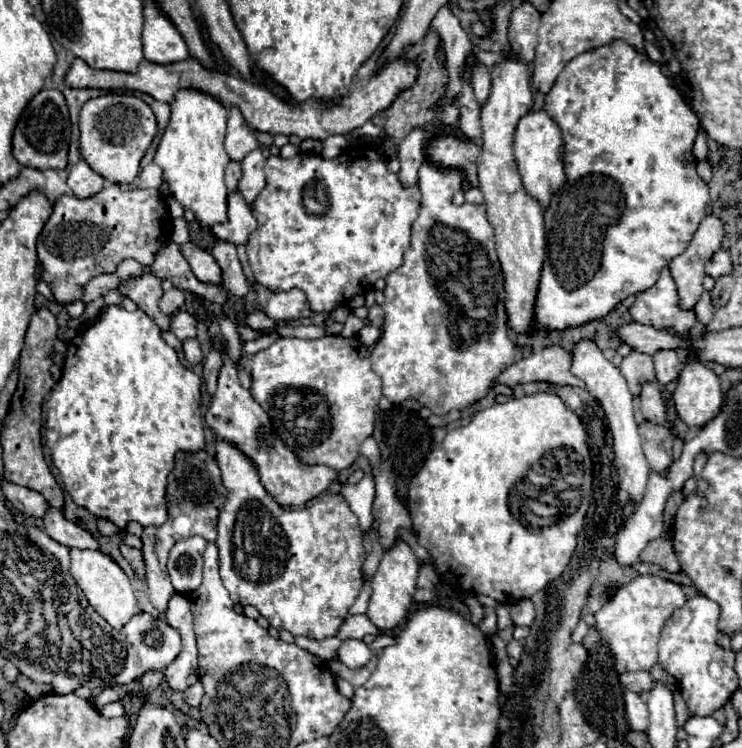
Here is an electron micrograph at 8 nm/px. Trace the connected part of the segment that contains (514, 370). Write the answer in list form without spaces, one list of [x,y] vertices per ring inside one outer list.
[[[547,346],[543,350],[531,352],[505,368],[497,382],[515,388],[527,382],[549,382],[559,386],[585,386],[577,376],[571,374],[571,354],[561,346]]]

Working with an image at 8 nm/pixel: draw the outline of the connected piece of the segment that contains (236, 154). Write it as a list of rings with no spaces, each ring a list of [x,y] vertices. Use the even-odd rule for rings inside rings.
[[[231,108],[227,120],[227,138],[225,138],[225,150],[229,158],[241,162],[255,148],[257,148],[257,140],[253,138],[241,112],[237,108]]]

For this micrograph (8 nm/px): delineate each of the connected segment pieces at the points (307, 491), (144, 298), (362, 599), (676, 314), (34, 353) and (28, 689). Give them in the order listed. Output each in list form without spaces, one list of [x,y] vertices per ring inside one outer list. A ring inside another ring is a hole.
[[[221,350],[221,354],[225,356],[225,360],[219,370],[217,392],[205,414],[207,424],[217,434],[217,438],[223,436],[223,440],[231,440],[233,444],[239,444],[239,448],[243,448],[243,452],[247,452],[247,456],[251,456],[251,460],[257,464],[261,484],[281,506],[307,504],[311,498],[315,498],[323,490],[327,490],[327,486],[335,480],[335,470],[331,470],[327,466],[305,466],[299,462],[299,458],[275,434],[267,412],[253,400],[251,392],[239,384],[237,368],[231,362],[231,358],[227,356],[227,350]]]
[[[141,276],[139,280],[131,280],[127,288],[119,288],[123,296],[129,296],[133,302],[141,306],[141,310],[155,320],[155,324],[161,330],[169,330],[169,316],[161,314],[157,308],[157,302],[163,294],[161,290],[161,280],[155,280],[155,276]]]
[[[365,580],[359,596],[348,611],[348,617],[356,614],[366,614],[371,592],[371,580]]]
[[[669,268],[661,270],[659,280],[651,288],[637,294],[629,314],[639,324],[649,324],[657,330],[673,330],[679,336],[687,336],[697,324],[695,312],[679,306],[677,286],[669,274]]]
[[[39,308],[31,316],[25,336],[25,346],[19,358],[19,386],[11,398],[9,412],[1,424],[5,480],[41,492],[47,498],[47,502],[57,510],[63,508],[63,490],[53,478],[41,452],[41,404],[45,394],[55,386],[55,380],[51,378],[51,366],[53,364],[63,366],[65,348],[67,348],[65,342],[57,338],[57,322],[51,318],[51,310]]]
[[[19,674],[17,676],[17,686],[25,691],[33,700],[38,700],[39,698],[49,694],[51,692],[51,684],[37,684],[33,680],[29,680],[27,676]]]

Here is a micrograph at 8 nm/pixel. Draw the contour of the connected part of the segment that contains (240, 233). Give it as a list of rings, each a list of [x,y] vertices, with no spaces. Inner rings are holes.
[[[235,190],[229,196],[229,220],[225,224],[215,224],[211,230],[219,240],[239,246],[239,244],[247,244],[255,228],[257,228],[257,220],[253,218],[251,208],[245,204],[243,196],[239,196],[239,192]]]

